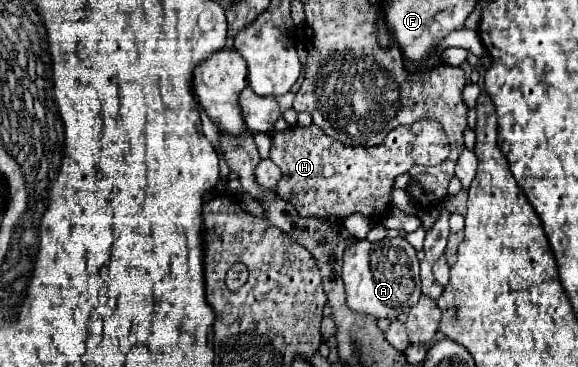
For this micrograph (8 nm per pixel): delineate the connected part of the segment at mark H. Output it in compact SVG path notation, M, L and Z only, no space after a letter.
M419 120L411 126L399 126L391 130L379 146L373 146L373 148L343 146L341 142L327 138L323 130L319 130L317 126L309 126L309 128L291 126L283 132L271 134L271 160L283 172L283 178L279 180L279 186L277 186L277 194L285 202L291 202L301 216L331 216L333 214L337 218L347 218L355 212L361 212L369 218L381 218L389 210L389 194L393 190L395 176L409 172L409 168L415 164L425 164L425 166L439 164L447 158L447 154L449 154L447 136L443 134L441 126L431 120Z

